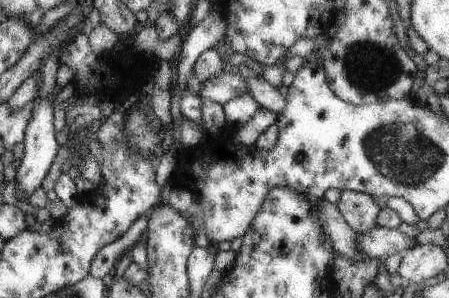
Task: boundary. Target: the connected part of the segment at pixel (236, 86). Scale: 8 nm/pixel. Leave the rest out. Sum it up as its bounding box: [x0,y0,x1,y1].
[200,70,248,105]

